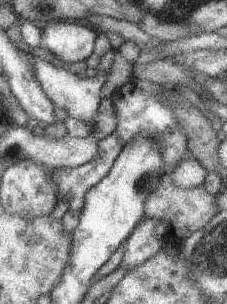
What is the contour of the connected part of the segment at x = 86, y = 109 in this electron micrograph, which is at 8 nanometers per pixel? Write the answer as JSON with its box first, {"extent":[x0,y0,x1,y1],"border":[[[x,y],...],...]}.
{"extent":[33,57,111,126],"border":[[[35,57],[33,62],[37,66],[37,78],[45,86],[45,92],[51,96],[53,102],[56,102],[58,107],[67,110],[71,117],[80,118],[81,120],[85,120],[85,122],[89,122],[91,126],[96,126],[97,112],[101,104],[101,99],[103,99],[101,87],[107,82],[111,70],[109,72],[97,71],[95,77],[81,78],[79,73],[75,74],[71,70],[67,70],[59,62],[51,64],[48,58],[43,60],[43,58]]]}

